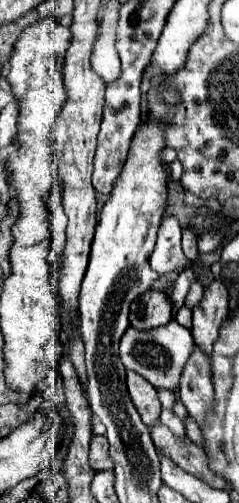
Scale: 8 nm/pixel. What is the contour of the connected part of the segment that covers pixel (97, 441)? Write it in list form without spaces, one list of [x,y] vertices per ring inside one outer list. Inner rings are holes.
[[[94,435],[90,443],[90,465],[94,471],[112,469],[112,459],[108,455],[108,439],[106,435]]]

